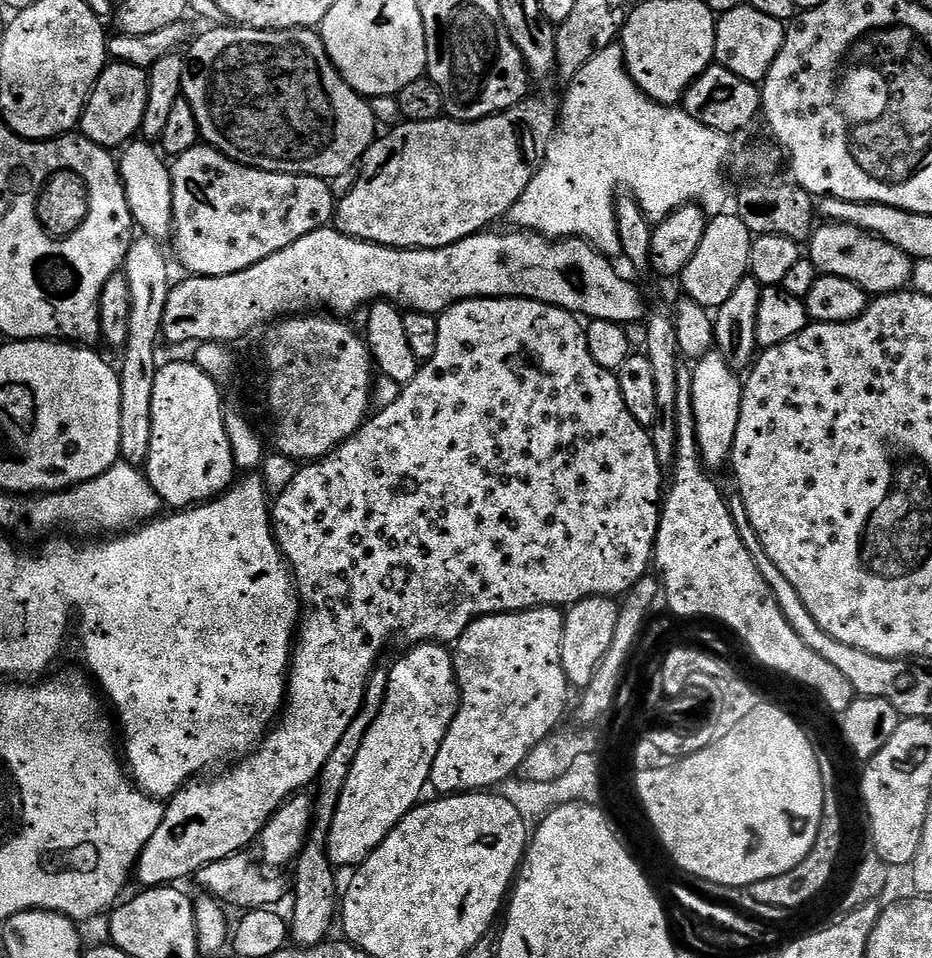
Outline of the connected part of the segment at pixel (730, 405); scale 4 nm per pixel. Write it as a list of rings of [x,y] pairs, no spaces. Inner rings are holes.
[[[716,350],[707,352],[701,360],[695,361],[692,374],[692,413],[696,423],[696,445],[700,448],[700,458],[704,461],[705,469],[713,470],[712,468],[720,468],[723,464],[725,467],[732,459],[744,385],[741,377]]]

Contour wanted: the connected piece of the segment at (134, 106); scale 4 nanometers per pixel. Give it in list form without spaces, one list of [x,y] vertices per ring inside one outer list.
[[[121,62],[109,63],[92,88],[88,103],[84,106],[83,135],[109,150],[116,150],[127,145],[139,133],[147,97],[148,73],[145,69]]]

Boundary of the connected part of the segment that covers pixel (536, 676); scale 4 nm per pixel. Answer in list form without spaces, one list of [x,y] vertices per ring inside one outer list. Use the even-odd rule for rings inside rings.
[[[531,608],[525,612],[503,612],[497,616],[483,616],[478,618],[464,631],[460,639],[455,641],[452,665],[456,668],[456,685],[460,688],[460,704],[452,719],[452,725],[448,728],[446,738],[442,738],[442,746],[432,763],[432,769],[428,775],[431,787],[437,788],[440,794],[463,794],[465,792],[478,792],[481,790],[495,789],[495,784],[500,784],[508,775],[519,773],[524,765],[524,759],[552,732],[561,727],[560,719],[564,716],[564,707],[568,704],[568,692],[570,685],[566,674],[562,670],[560,658],[560,642],[564,633],[564,612],[558,608]]]

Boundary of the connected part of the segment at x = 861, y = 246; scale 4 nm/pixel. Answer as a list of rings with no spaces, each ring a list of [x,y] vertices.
[[[822,224],[813,231],[811,240],[806,244],[807,259],[814,262],[817,273],[846,278],[873,297],[886,296],[889,292],[898,292],[911,285],[914,263],[911,256],[890,246],[890,242],[880,239],[879,236],[871,236],[869,232],[855,228],[852,224]]]

